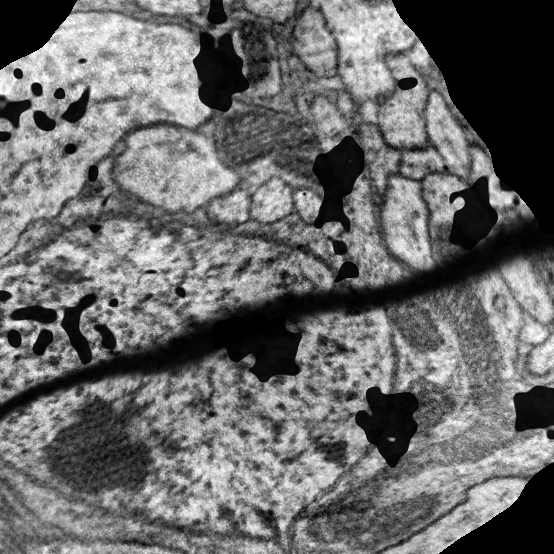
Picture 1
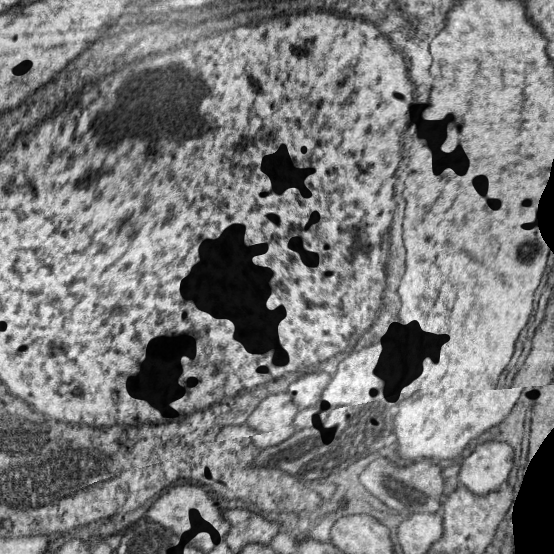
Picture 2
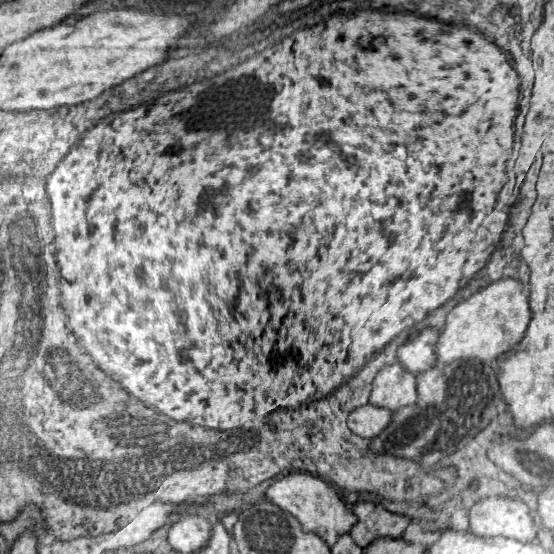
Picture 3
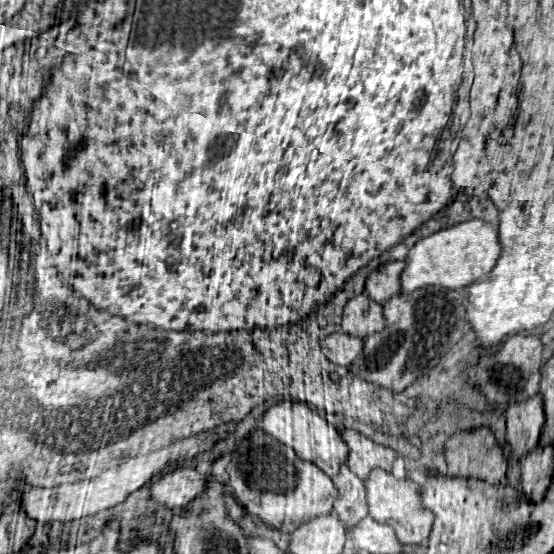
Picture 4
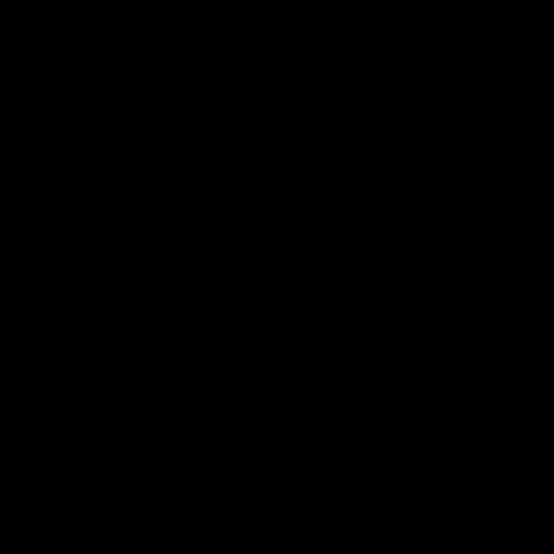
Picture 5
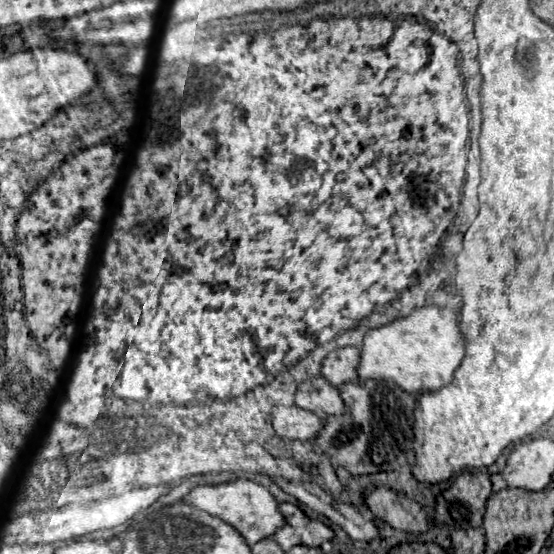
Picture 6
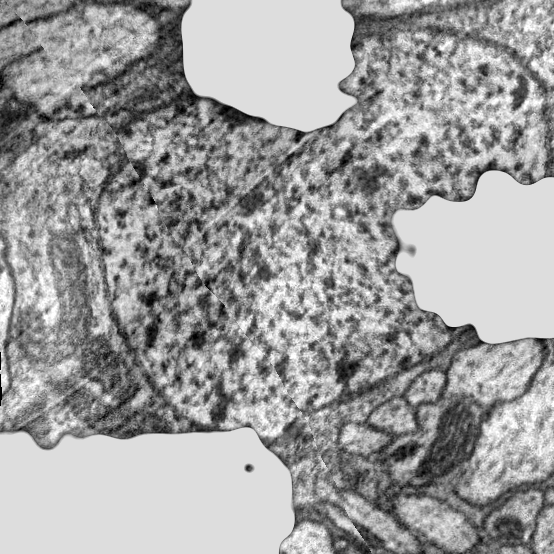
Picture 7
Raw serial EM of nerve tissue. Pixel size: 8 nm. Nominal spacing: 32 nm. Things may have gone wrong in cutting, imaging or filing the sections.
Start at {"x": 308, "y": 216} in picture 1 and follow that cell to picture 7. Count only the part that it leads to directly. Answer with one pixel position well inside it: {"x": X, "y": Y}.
{"x": 357, "y": 440}

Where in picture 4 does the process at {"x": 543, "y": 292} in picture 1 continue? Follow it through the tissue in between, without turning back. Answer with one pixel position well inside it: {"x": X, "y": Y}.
{"x": 67, "y": 502}

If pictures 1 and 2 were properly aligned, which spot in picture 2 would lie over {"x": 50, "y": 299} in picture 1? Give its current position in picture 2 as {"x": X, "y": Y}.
{"x": 342, "y": 223}

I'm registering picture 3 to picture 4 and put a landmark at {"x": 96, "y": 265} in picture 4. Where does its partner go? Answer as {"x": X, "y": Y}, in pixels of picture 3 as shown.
{"x": 104, "y": 318}

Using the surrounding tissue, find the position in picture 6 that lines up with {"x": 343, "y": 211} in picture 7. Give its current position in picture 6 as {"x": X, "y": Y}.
{"x": 271, "y": 206}

